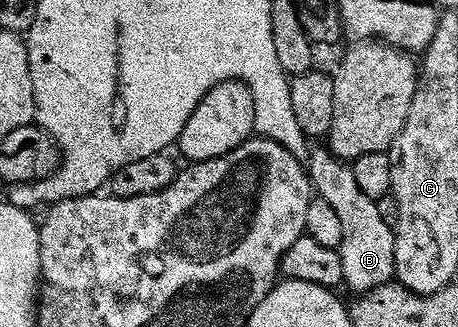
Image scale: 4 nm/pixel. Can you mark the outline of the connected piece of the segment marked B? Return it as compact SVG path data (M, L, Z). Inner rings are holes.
M315 148L308 158L308 172L313 192L324 199L324 203L329 203L336 216L340 219L340 224L344 230L344 239L338 248L340 263L343 267L342 279L345 288L351 289L351 294L361 295L370 293L376 287L384 287L395 280L394 272L396 271L396 239L394 230L385 224L379 216L379 210L376 201L373 201L360 187L356 184L354 170L347 162L340 160L330 152L329 148Z

